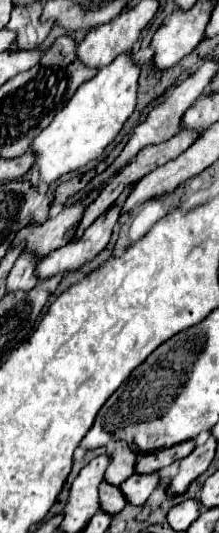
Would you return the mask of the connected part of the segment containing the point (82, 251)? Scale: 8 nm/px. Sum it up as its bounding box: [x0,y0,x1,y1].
[37,187,133,279]

